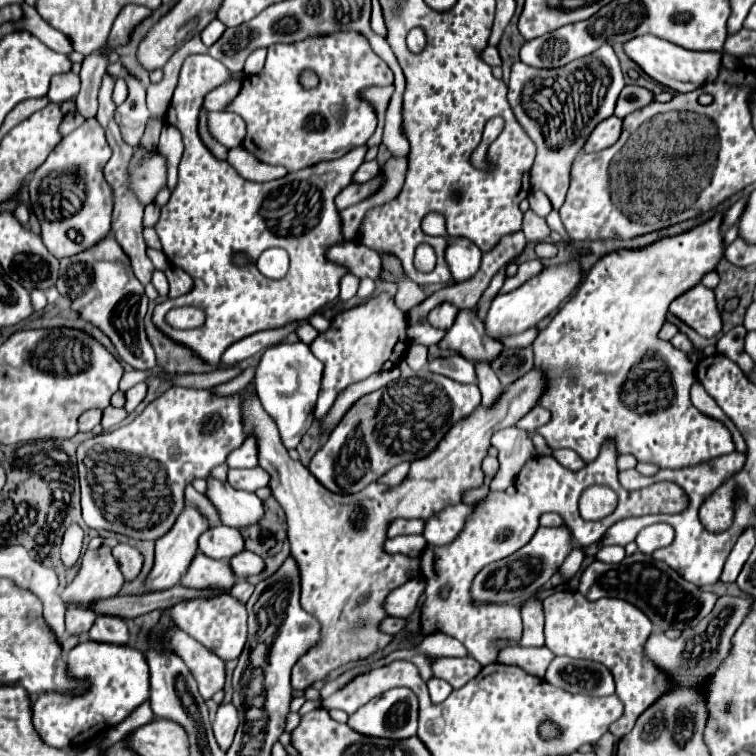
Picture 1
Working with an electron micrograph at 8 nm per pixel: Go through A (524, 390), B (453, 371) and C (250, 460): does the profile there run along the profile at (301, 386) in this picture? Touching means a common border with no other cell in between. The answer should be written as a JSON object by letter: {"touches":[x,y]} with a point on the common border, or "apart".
{"A":{"touches":[269,416]},"B":"apart","C":"apart"}

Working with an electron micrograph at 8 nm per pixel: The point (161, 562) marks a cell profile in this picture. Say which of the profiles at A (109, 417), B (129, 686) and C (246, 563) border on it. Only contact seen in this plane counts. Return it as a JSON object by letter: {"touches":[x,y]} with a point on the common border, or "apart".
{"A":"apart","B":"apart","C":"apart"}

